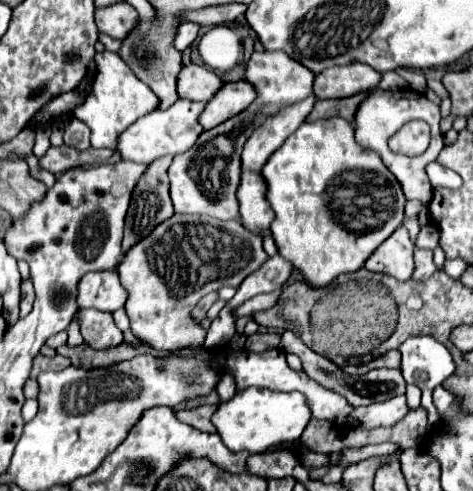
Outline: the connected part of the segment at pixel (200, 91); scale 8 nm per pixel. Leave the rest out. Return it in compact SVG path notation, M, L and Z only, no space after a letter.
M184 66L178 74L178 96L192 102L208 102L222 86L222 80L204 66Z

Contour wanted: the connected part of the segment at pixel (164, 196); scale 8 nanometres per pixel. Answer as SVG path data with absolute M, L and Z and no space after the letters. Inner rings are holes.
M164 156L154 160L152 164L148 164L146 176L142 176L142 180L138 182L138 186L132 192L132 200L130 200L130 208L126 214L126 224L124 224L124 240L122 240L122 256L142 238L146 238L158 224L162 224L164 220L168 220L168 216L174 214L172 210L172 200L168 194L168 166L170 166L172 158Z

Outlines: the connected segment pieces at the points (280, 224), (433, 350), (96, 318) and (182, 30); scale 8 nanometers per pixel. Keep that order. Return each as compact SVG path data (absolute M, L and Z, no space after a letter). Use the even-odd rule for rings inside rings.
M344 118L304 122L268 158L262 176L268 184L266 200L276 212L270 230L278 254L284 260L290 260L290 264L302 274L304 282L312 288L326 288L340 274L360 270L368 256L400 226L404 218L406 200L398 180L394 180L376 152L354 142L354 128Z
M416 336L416 338L408 338L406 342L400 344L398 348L400 352L400 370L402 370L402 376L408 384L416 384L420 390L422 390L422 404L428 412L428 432L434 432L438 430L438 422L440 422L440 416L436 412L436 406L432 404L432 390L434 386L442 384L452 372L454 372L454 362L452 362L452 356L450 352L446 350L444 344L440 344L438 340L434 340L432 336Z
M78 310L74 320L80 324L84 344L90 344L94 350L108 350L124 342L122 332L116 328L110 312L98 310Z
M184 22L184 24L180 24L180 26L176 28L176 32L174 32L172 46L174 46L178 52L184 52L184 50L196 40L198 30L200 30L200 26L194 24L194 22Z

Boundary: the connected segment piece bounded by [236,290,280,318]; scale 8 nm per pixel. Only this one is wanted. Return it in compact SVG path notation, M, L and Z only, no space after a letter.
M276 290L276 292L272 292L272 294L260 294L260 296L254 296L254 298L246 300L242 306L236 308L236 318L252 316L254 312L258 312L258 310L262 310L262 308L274 306L276 300L278 300L278 296L280 296L280 290Z

